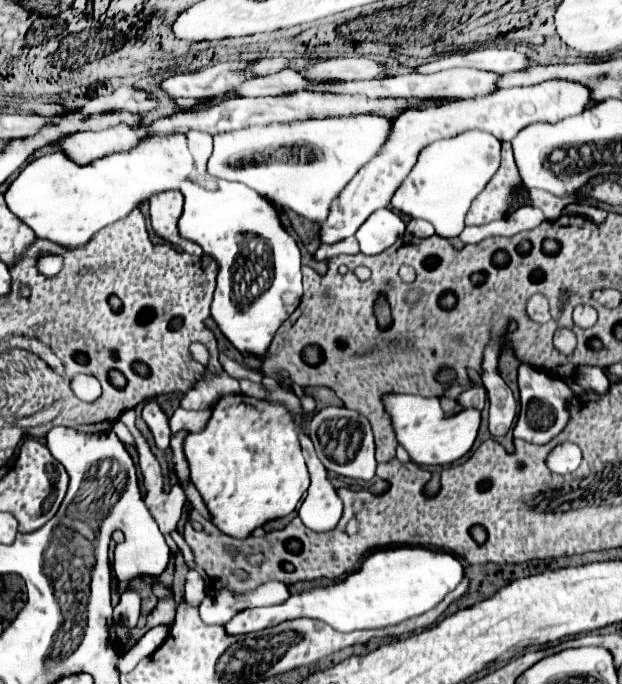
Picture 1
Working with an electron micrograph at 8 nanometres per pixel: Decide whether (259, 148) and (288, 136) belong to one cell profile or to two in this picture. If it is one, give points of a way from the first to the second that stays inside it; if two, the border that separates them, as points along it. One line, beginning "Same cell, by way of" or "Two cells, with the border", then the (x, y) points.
Same cell, by way of (273, 139)

